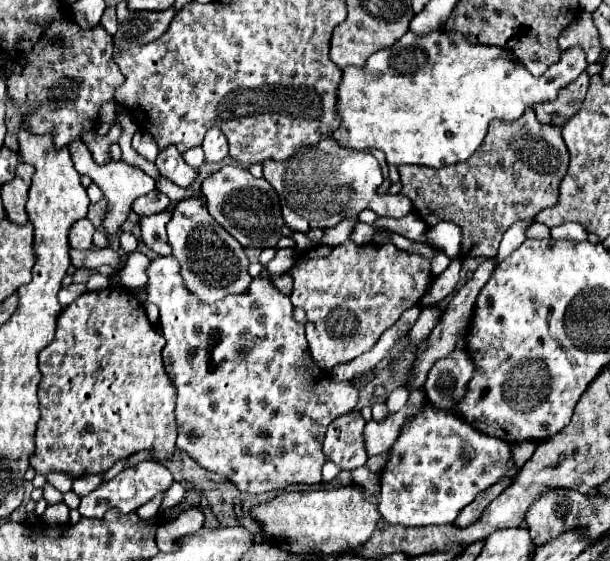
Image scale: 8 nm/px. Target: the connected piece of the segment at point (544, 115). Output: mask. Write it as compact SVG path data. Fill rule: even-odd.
M586 72L580 74L580 78L572 82L572 86L560 90L560 94L556 96L556 102L542 102L540 106L534 106L536 118L544 124L562 126L580 110L588 84L590 84L590 76Z

